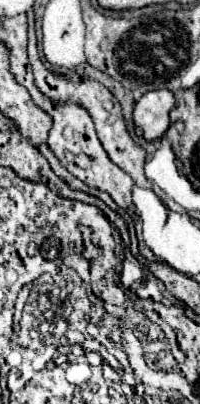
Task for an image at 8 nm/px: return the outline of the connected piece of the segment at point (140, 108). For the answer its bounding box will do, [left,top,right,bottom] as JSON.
[133,89,175,141]

